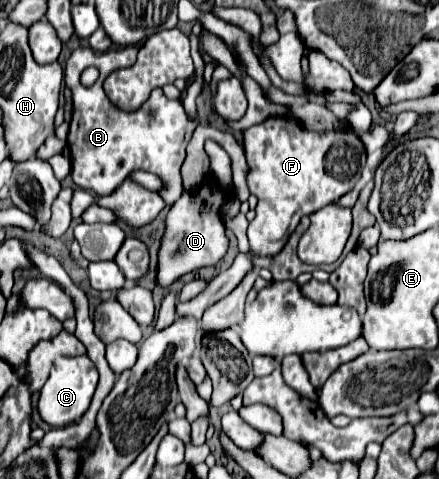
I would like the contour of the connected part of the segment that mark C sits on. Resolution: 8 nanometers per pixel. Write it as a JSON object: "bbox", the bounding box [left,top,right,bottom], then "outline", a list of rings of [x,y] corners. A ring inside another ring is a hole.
{"bbox":[37,356,99,428],"outline":[[[59,356],[53,364],[53,372],[51,372],[49,380],[45,382],[45,386],[41,388],[41,394],[39,394],[37,410],[39,410],[41,420],[53,428],[69,426],[69,424],[81,420],[85,410],[89,410],[97,382],[99,382],[97,368],[87,356],[77,356],[77,358]]]}

